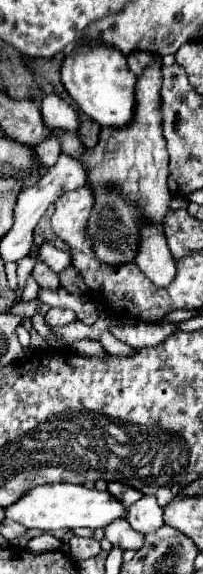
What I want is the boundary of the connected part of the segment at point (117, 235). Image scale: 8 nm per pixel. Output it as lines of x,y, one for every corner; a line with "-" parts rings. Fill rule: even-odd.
153,56
153,62
137,76
135,84
135,114
131,122
123,128
107,128
103,126
99,132
99,142
93,150
85,148
77,134
71,130
59,132
61,150
69,156
81,158
89,172
89,186
95,194
95,206
89,216
87,234
93,240
95,254
99,260
107,264
131,262
139,244
139,228
141,220
161,222
167,214
167,204
171,200
171,192
167,188
167,148
163,138
163,116
161,116
161,56
-
111,184
117,192
105,192
103,186

